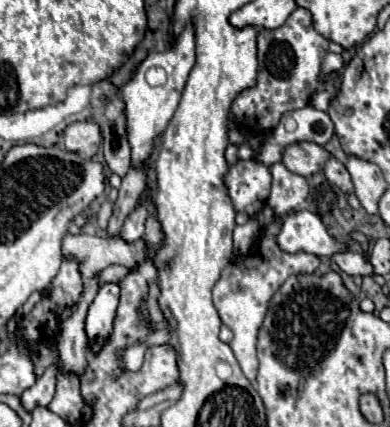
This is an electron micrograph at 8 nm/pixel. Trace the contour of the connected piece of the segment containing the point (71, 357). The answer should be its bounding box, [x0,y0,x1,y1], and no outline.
[57,274,99,376]

